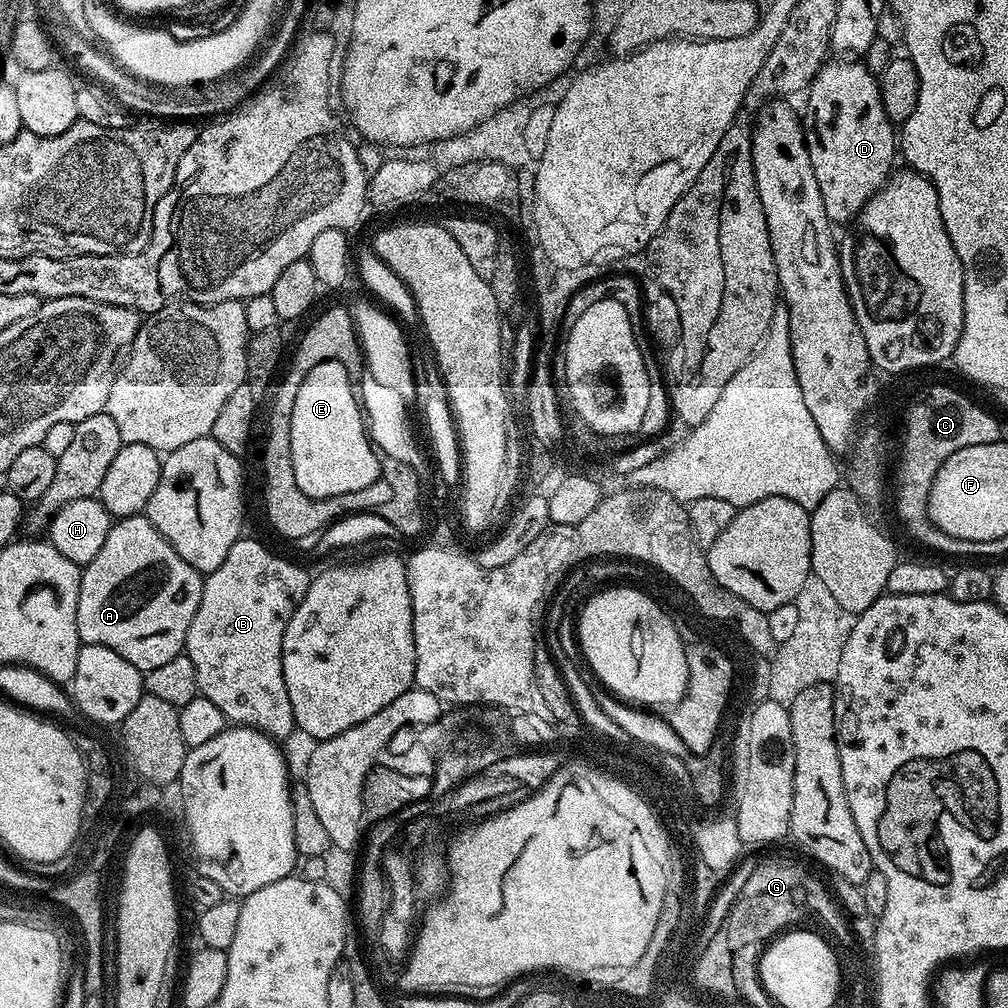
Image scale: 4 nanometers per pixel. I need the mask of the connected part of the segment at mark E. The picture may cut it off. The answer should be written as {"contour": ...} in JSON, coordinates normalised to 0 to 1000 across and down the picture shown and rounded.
{"contour":[[[317,359],[304,371],[292,400],[288,426],[292,472],[296,483],[308,495],[331,494],[362,485],[377,474],[376,454],[371,443],[359,401],[349,390],[350,374],[339,359]]]}

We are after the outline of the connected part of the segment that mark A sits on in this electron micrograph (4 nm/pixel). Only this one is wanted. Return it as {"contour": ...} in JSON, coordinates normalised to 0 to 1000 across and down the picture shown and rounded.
{"contour":[[[146,511],[116,515],[105,530],[105,538],[101,538],[101,546],[93,550],[88,560],[82,561],[79,569],[75,606],[79,638],[105,641],[113,645],[113,649],[121,649],[121,653],[141,669],[153,665],[183,647],[185,629],[188,625],[188,617],[192,617],[192,605],[196,605],[196,597],[200,597],[201,584],[200,568],[192,565],[192,562],[182,556],[177,546],[173,546],[157,526],[153,526]]]}

